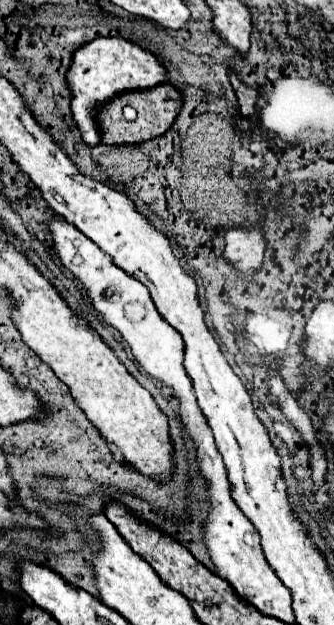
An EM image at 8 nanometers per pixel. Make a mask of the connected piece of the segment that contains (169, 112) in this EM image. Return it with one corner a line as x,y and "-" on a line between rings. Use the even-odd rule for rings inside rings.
168,83
156,85
152,89
142,89
142,91
126,91
122,95
116,95
114,99
106,101
104,105
98,107
96,113
96,123
100,127
102,143
106,145
124,145
124,143
142,143
152,137
162,135
168,131
172,125
172,119
176,117
176,111
180,111
180,95
176,95
174,87
168,87
-
130,105
136,109
136,119
128,121
122,113
122,107

